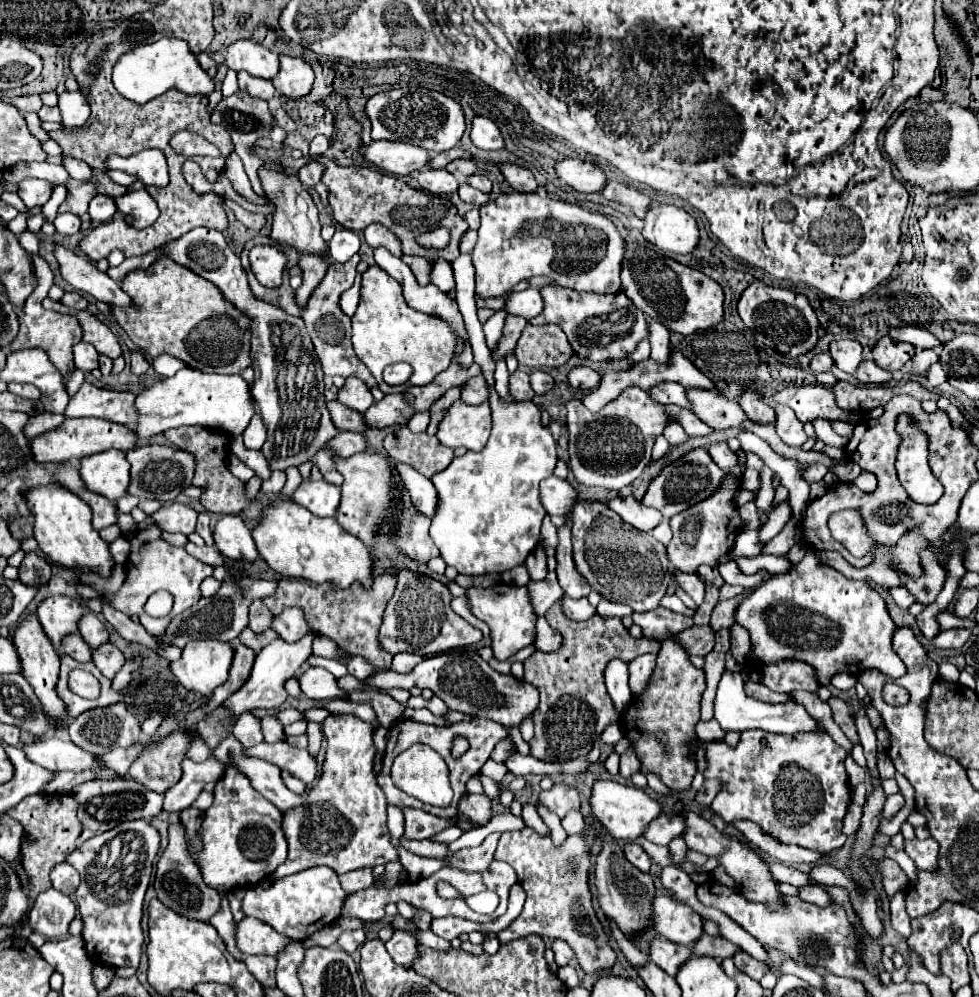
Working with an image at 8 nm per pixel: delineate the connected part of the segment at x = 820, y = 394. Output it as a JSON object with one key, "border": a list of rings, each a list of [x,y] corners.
{"border":[[[807,385],[807,387],[789,387],[771,397],[771,403],[783,403],[791,407],[801,423],[809,423],[815,419],[841,419],[859,423],[863,415],[853,411],[843,411],[837,407],[833,389],[827,389],[823,385]]]}

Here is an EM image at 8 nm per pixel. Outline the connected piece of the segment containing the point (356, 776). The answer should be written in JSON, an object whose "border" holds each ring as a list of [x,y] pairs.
{"border":[[[333,713],[321,723],[321,727],[327,737],[327,755],[325,755],[325,763],[323,763],[323,773],[321,773],[319,783],[311,791],[307,791],[305,803],[283,815],[283,831],[285,831],[287,843],[289,843],[289,857],[273,873],[273,877],[277,877],[277,879],[287,877],[291,873],[299,873],[299,871],[315,867],[315,865],[327,865],[327,867],[335,869],[335,859],[353,859],[351,867],[355,867],[355,869],[387,865],[389,861],[399,861],[397,851],[389,843],[389,831],[385,825],[387,799],[375,781],[373,757],[377,753],[377,747],[373,743],[371,725],[361,721],[355,715]]]}

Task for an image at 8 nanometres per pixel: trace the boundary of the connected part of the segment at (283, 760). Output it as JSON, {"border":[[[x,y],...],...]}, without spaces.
{"border":[[[279,741],[279,743],[259,743],[255,747],[247,749],[247,755],[275,763],[279,769],[289,771],[293,777],[311,783],[317,775],[317,763],[315,759],[305,751],[305,749],[297,749],[293,745],[289,745],[287,741]]]}

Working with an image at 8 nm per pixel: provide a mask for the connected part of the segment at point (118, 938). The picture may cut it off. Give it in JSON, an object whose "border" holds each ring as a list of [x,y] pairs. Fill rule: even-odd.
{"border":[[[125,821],[111,831],[87,839],[67,857],[69,865],[73,865],[81,875],[81,885],[75,891],[75,903],[85,923],[85,951],[93,963],[103,963],[113,969],[139,967],[143,947],[143,897],[157,851],[159,833],[147,821]]]}

